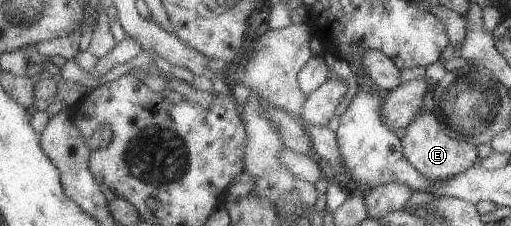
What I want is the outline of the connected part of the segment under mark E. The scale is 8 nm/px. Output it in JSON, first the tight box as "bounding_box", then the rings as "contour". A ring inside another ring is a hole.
{"bounding_box":[402,109,480,183],"contour":[[[422,109],[405,128],[405,135],[402,140],[407,159],[415,167],[418,167],[418,170],[424,173],[433,183],[455,177],[480,161],[476,146],[463,140],[452,138],[443,129],[434,110]]]}

